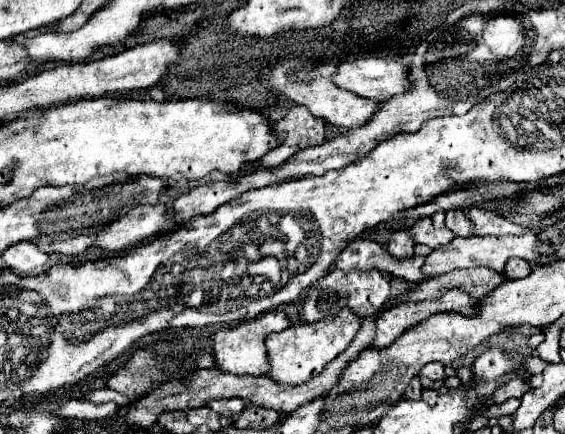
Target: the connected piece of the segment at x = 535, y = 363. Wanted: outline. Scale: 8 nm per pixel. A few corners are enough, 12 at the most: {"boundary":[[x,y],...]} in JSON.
{"boundary":[[536,355],[528,357],[526,371],[542,373],[548,363]]}

